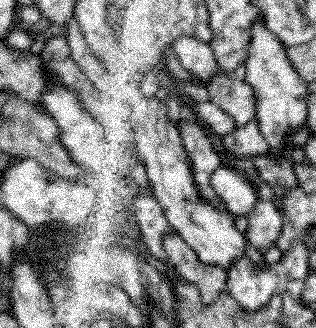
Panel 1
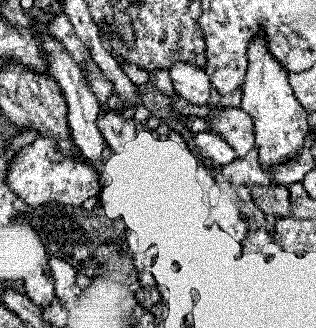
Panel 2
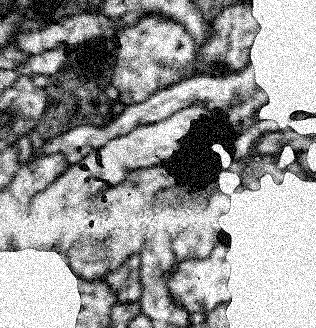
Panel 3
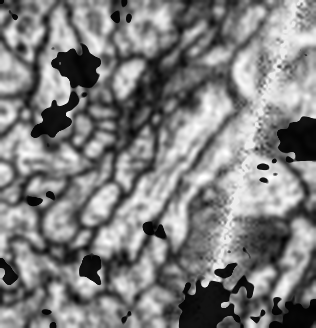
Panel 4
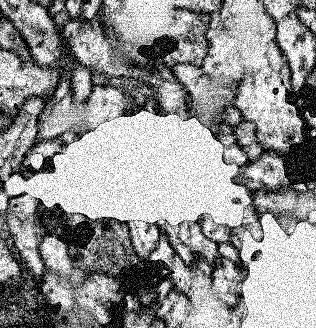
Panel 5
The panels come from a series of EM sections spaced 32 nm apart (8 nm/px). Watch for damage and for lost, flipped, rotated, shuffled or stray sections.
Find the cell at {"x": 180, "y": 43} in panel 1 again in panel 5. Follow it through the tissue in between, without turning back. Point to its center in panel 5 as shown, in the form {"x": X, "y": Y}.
{"x": 192, "y": 77}

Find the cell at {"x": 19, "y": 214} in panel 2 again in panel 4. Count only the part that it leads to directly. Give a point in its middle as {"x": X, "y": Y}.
{"x": 313, "y": 171}

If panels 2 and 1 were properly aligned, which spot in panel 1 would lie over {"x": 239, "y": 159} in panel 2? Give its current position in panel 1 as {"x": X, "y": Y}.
{"x": 242, "y": 129}

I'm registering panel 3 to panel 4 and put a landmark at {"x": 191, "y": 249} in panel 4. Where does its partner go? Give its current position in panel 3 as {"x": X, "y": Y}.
{"x": 61, "y": 126}

